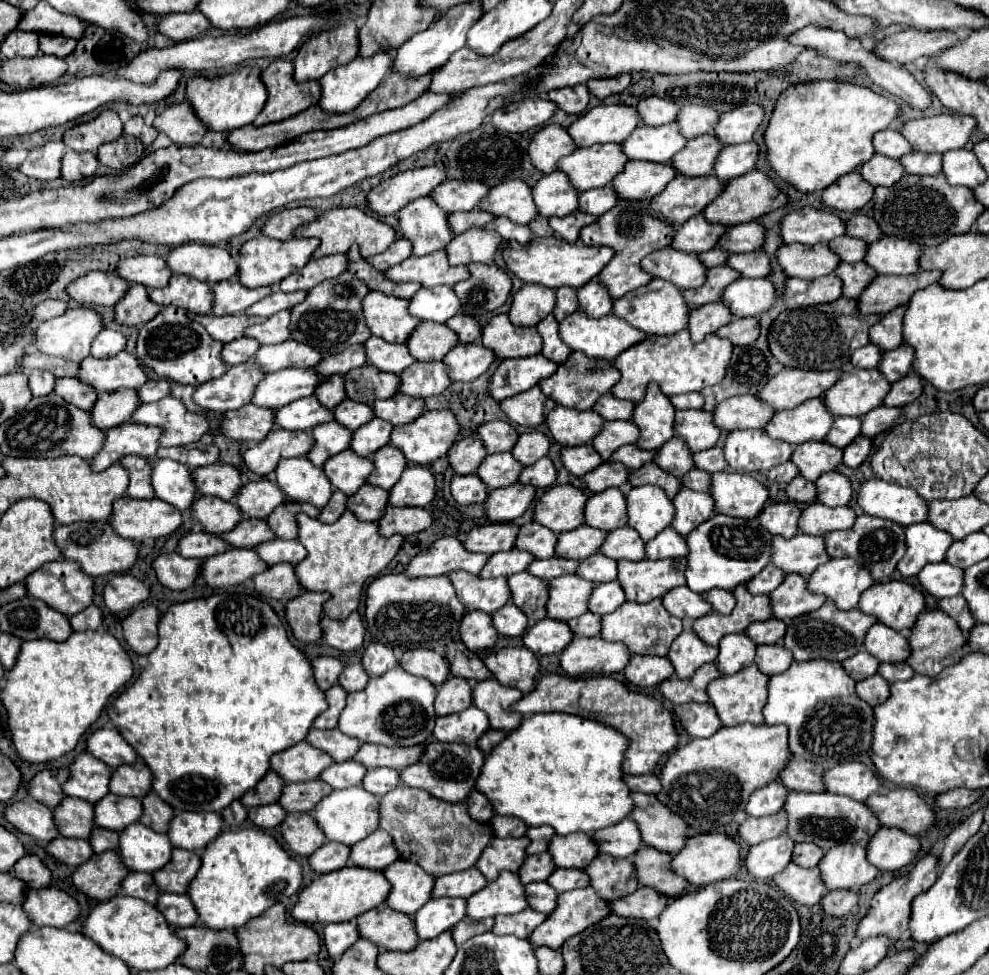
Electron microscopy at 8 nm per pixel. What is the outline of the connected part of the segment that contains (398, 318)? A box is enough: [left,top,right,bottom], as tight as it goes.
[362,292,420,344]

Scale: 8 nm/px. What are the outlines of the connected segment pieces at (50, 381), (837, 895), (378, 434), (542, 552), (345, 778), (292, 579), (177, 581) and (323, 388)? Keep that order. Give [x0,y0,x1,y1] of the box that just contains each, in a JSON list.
[[28,370,54,396],[820,888,858,916],[350,418,394,456],[516,522,556,558],[320,760,366,790],[252,564,302,602],[152,552,202,590],[314,376,346,410]]

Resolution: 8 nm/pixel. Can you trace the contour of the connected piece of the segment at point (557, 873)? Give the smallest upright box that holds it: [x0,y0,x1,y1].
[546,868,588,894]

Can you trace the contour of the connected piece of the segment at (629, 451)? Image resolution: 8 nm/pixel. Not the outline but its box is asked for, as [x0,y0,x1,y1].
[608,446,654,470]

